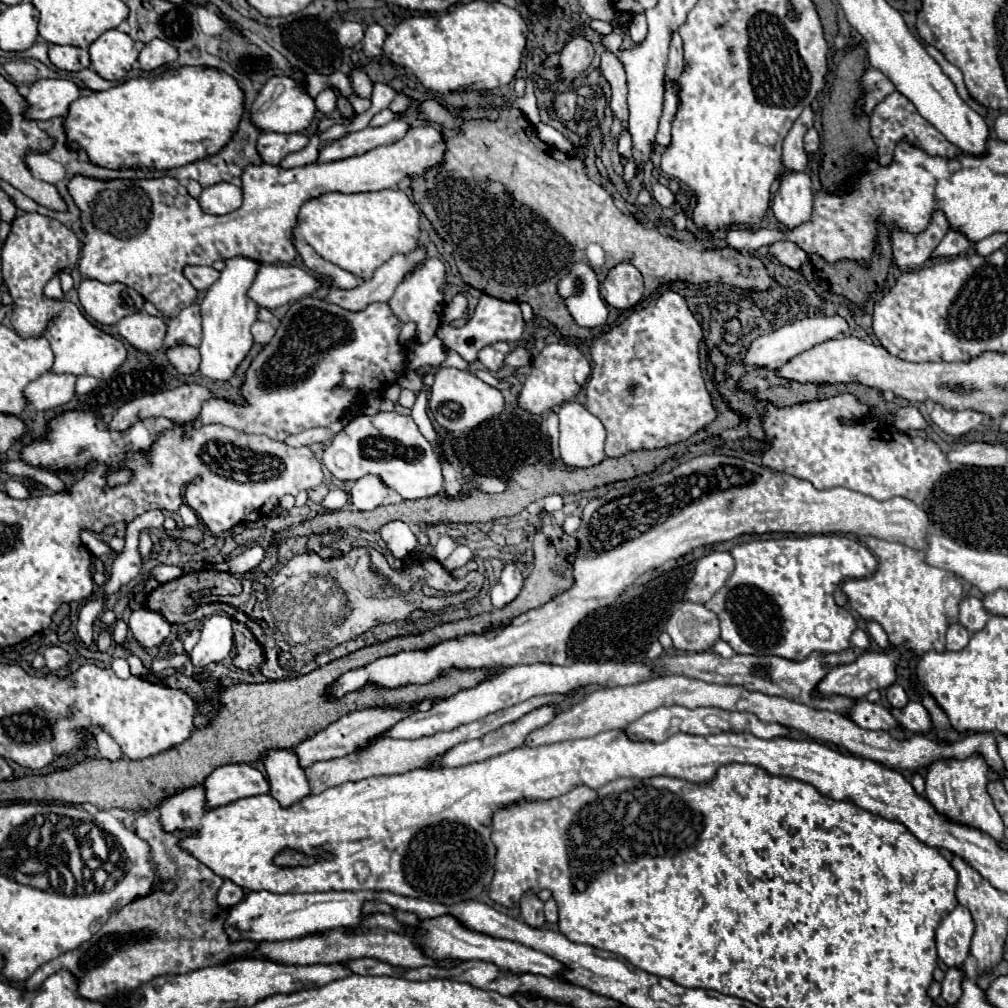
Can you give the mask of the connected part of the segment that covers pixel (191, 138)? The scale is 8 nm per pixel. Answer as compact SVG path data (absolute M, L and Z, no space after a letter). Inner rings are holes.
M180 66L168 68L154 78L132 78L110 90L92 92L90 96L80 96L70 104L64 118L66 144L72 150L84 150L88 160L104 168L154 168L170 170L178 168L206 156L216 154L228 136L236 130L244 110L244 94L238 82L216 68Z

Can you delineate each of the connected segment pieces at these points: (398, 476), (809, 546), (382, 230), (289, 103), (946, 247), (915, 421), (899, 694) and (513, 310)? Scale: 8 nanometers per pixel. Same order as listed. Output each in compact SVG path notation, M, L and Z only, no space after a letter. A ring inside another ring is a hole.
M378 412L374 416L356 416L336 436L334 442L324 450L324 466L340 480L358 480L362 476L378 476L384 486L396 490L404 500L430 498L442 492L442 470L430 442L420 434L412 416L400 416L396 412Z
M840 534L826 536L804 536L804 538L770 538L754 540L732 548L732 558L736 568L726 584L706 602L706 608L716 612L720 618L720 638L726 640L738 654L758 654L758 656L780 656L786 660L802 662L812 652L822 656L840 654L848 648L850 636L856 630L854 616L834 602L834 590L856 576L868 576L876 570L874 554L864 548L864 544L850 540ZM820 628L828 630L828 638L820 638Z
M400 190L362 194L328 192L302 206L296 232L324 260L352 272L360 280L370 280L380 264L396 254L410 254L418 248L420 212Z
M272 76L268 78L268 82L260 88L252 110L250 110L250 122L264 130L264 132L284 132L284 134L292 134L292 132L302 132L310 126L310 122L314 120L316 108L314 108L314 100L298 86L298 82L294 82L288 76Z
M950 230L942 238L942 242L936 246L936 250L932 252L932 258L952 258L958 254L966 254L966 252L970 252L970 246L972 246L972 242L964 234Z
M906 406L906 408L898 408L898 410L894 412L892 426L894 426L898 432L920 430L920 428L926 428L926 420L924 420L922 414L918 412L918 408Z
M892 684L892 686L886 690L886 698L888 698L890 706L894 706L894 708L902 708L902 706L906 706L906 702L908 702L908 696L906 696L904 688L898 686L898 684Z
M484 294L476 306L476 312L474 316L462 326L462 328L454 328L452 324L442 324L436 332L436 336L452 350L456 350L466 362L474 364L478 360L478 350L488 346L488 344L494 344L494 342L500 342L500 340L506 340L506 342L516 342L520 340L522 332L524 332L524 320L522 320L522 310L516 302L506 302L506 300L498 300L494 296L488 296Z

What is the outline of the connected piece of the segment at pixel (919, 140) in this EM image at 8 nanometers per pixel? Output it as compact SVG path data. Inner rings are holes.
M892 92L890 96L886 96L886 98L874 108L874 112L872 112L872 116L870 116L870 134L872 134L872 138L874 138L876 146L878 146L876 150L878 150L878 160L880 160L880 164L888 164L888 162L892 160L894 146L896 146L896 142L900 142L902 138L906 138L908 142L916 144L918 148L924 148L924 152L928 152L928 154L932 154L932 156L948 156L948 158L952 158L952 156L960 154L960 150L958 150L954 144L950 144L928 120L924 120L924 118L918 114L918 110L914 108L914 104L912 104L906 96L902 96L900 92Z

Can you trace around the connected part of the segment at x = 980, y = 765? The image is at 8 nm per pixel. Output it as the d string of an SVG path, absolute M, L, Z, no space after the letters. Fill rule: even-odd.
M972 754L966 760L956 758L940 758L928 766L926 774L926 796L938 812L944 812L950 820L974 826L986 834L990 834L998 844L1004 846L1004 824L1000 814L996 812L992 798L986 790L988 786L988 764L980 754Z

